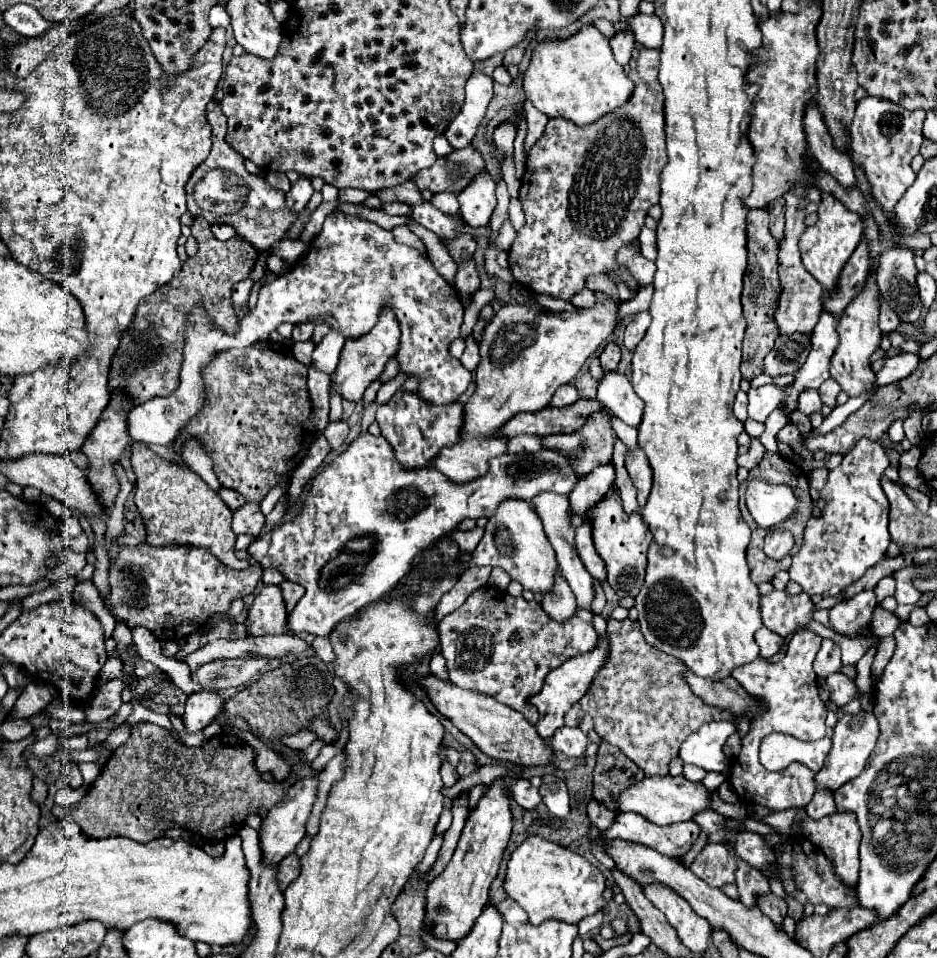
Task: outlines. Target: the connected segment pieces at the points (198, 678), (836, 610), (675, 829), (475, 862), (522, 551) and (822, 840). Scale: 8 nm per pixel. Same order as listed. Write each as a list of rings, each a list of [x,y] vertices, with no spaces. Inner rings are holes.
[[[237,658],[209,662],[191,674],[191,680],[205,690],[233,690],[245,686],[255,674],[267,668],[271,658]]]
[[[865,590],[855,594],[849,600],[843,600],[835,604],[829,610],[829,624],[831,630],[847,636],[847,638],[857,638],[865,628],[871,626],[873,612],[877,608],[877,598],[873,590]]]
[[[629,812],[617,814],[615,824],[607,832],[603,832],[605,838],[623,838],[629,842],[639,842],[669,858],[679,858],[685,852],[689,852],[695,844],[693,836],[697,838],[699,834],[701,826],[693,820],[669,826],[657,826],[647,818],[639,818],[637,814]]]
[[[495,778],[487,786],[487,792],[481,796],[477,806],[471,810],[451,862],[429,886],[427,920],[435,922],[433,928],[435,938],[447,938],[457,942],[465,934],[469,934],[473,922],[489,902],[489,886],[497,878],[503,852],[511,838],[511,828],[513,828],[511,792],[505,786],[503,778]]]
[[[509,500],[497,508],[497,514],[493,514],[493,518],[489,518],[485,526],[481,544],[473,550],[473,564],[499,566],[533,594],[549,594],[555,584],[555,574],[559,572],[555,550],[545,536],[543,524],[537,512],[531,510],[529,502],[525,500]]]
[[[833,812],[827,818],[815,820],[805,816],[803,822],[799,822],[801,832],[825,852],[825,856],[833,862],[837,876],[849,882],[849,886],[857,886],[859,878],[859,842],[861,842],[861,830],[857,824],[857,816],[853,812]]]

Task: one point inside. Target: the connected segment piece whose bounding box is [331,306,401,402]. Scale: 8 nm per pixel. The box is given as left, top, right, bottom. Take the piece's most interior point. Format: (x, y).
(362, 360)

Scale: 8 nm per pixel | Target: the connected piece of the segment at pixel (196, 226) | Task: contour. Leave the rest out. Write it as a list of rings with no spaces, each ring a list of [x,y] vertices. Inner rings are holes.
[[[195,218],[191,224],[191,236],[199,242],[199,250],[193,258],[187,258],[183,262],[181,272],[177,274],[177,278],[171,284],[161,286],[155,294],[151,294],[149,298],[145,298],[145,302],[141,302],[139,310],[137,310],[137,318],[133,322],[133,326],[127,330],[125,338],[121,338],[121,346],[117,348],[117,354],[113,356],[113,366],[111,366],[111,374],[109,374],[109,386],[111,390],[117,386],[123,386],[125,392],[135,400],[135,404],[141,404],[149,398],[155,396],[169,396],[173,394],[173,390],[177,390],[179,386],[179,370],[183,364],[183,346],[185,346],[185,330],[187,330],[187,312],[191,312],[193,308],[201,306],[207,314],[209,320],[221,328],[227,334],[235,334],[239,328],[239,318],[237,314],[231,310],[231,288],[233,284],[237,284],[241,278],[247,278],[249,272],[253,270],[259,252],[243,238],[235,236],[229,238],[225,242],[217,240],[211,232],[211,226],[205,218]]]

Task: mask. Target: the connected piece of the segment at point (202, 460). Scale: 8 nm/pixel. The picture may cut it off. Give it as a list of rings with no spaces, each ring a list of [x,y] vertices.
[[[187,440],[179,452],[179,456],[183,458],[183,462],[195,470],[213,490],[219,490],[219,480],[213,472],[213,464],[211,464],[211,456],[207,456],[207,452],[203,450],[203,444],[195,444],[195,440]]]

